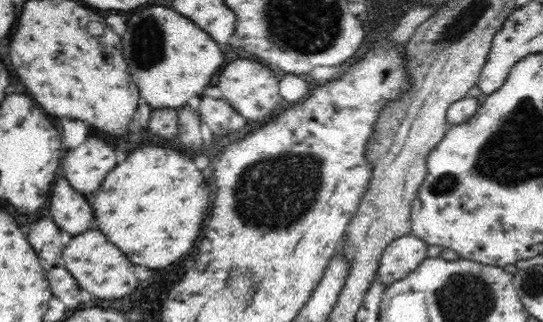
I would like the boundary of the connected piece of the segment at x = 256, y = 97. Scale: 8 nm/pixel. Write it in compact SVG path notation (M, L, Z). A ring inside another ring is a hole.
M235 59L223 67L217 79L217 87L223 94L222 99L227 100L231 107L235 108L243 117L247 119L265 119L269 117L275 109L284 105L284 100L279 92L279 72L273 72L263 63L253 61L253 59Z

